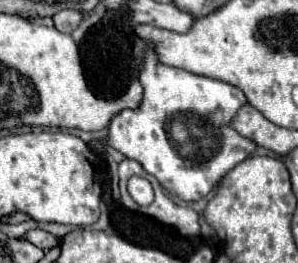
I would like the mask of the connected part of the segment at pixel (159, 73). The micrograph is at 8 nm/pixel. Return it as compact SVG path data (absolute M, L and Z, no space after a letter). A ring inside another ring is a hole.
M151 46L145 52L137 80L143 86L139 108L119 112L109 124L109 138L105 142L95 140L93 146L103 152L105 144L111 144L123 156L137 160L169 194L185 202L197 202L231 168L257 150L255 142L231 128L231 120L247 102L239 88L167 66L159 62Z

